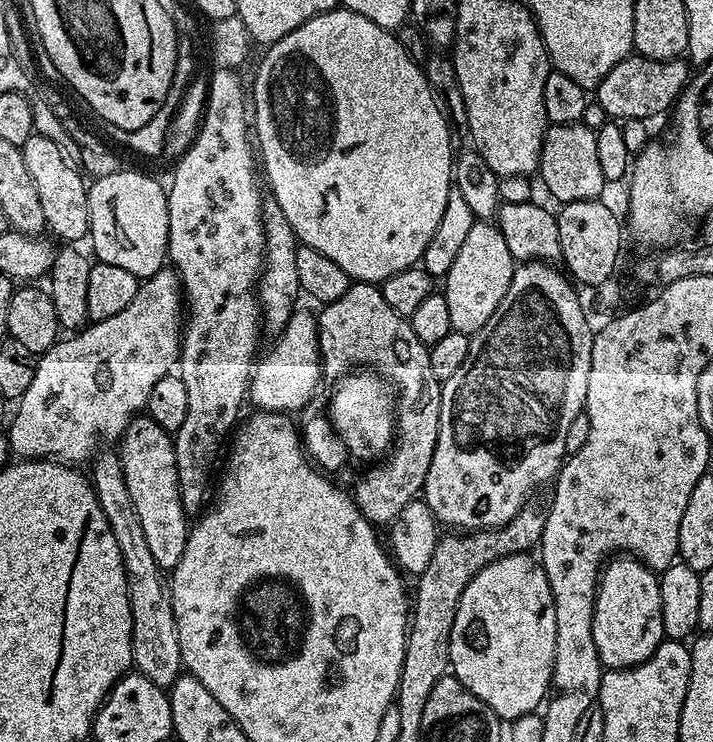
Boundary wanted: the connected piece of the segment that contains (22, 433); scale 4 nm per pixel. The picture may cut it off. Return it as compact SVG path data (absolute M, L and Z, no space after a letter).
M165 266L141 283L134 294L134 302L130 302L126 310L114 314L114 318L89 323L69 335L72 336L69 340L57 339L50 350L39 353L34 382L30 382L26 394L20 396L12 425L6 429L9 449L26 460L59 460L69 466L83 465L83 460L91 461L104 444L103 440L119 441L129 422L147 409L150 390L177 367L181 335L180 277Z

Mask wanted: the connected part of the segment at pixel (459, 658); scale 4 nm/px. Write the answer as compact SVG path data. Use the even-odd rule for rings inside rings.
M527 552L510 554L478 570L478 574L470 578L466 590L462 590L454 626L450 630L450 672L466 686L466 690L470 690L470 694L474 694L474 698L486 702L501 721L513 722L522 715L535 713L545 703L552 683L555 641L554 594L546 570L535 555Z

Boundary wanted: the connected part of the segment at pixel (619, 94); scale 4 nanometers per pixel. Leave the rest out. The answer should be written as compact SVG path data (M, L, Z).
M639 54L627 56L594 89L594 99L606 110L613 121L625 120L647 121L648 116L671 109L690 78L689 63L685 59L651 60Z

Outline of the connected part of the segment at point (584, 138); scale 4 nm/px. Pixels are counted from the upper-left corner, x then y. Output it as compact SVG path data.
M554 124L544 133L542 150L540 151L540 167L538 169L539 183L546 186L546 190L561 205L579 200L595 200L601 195L600 191L606 187L602 174L602 166L598 163L598 142L596 133L585 124Z

